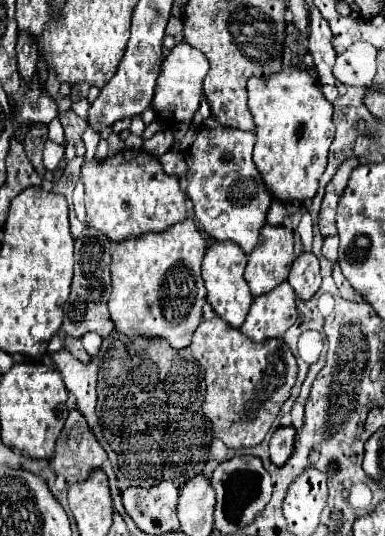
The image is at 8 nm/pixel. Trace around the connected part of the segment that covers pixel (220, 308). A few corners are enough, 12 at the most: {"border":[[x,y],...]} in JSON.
{"border":[[215,243],[203,257],[207,301],[241,327],[253,295],[237,243]]}

